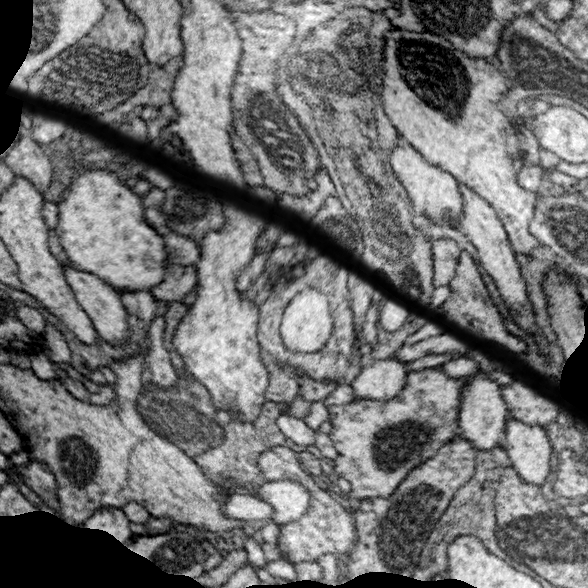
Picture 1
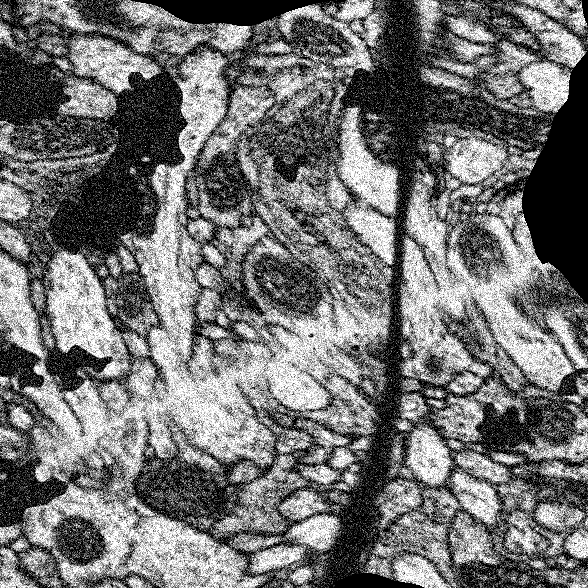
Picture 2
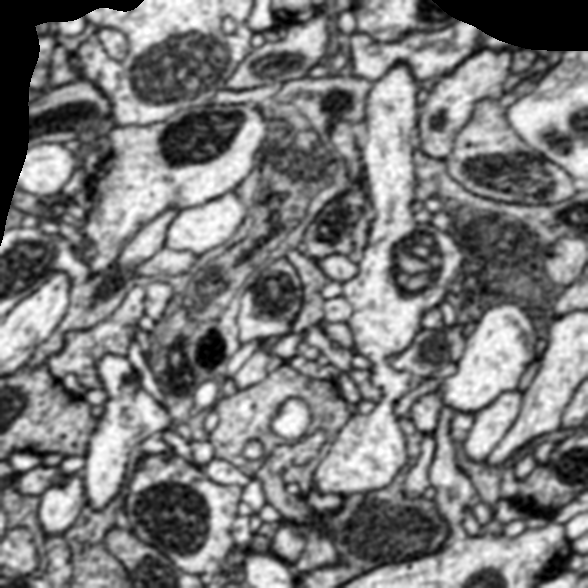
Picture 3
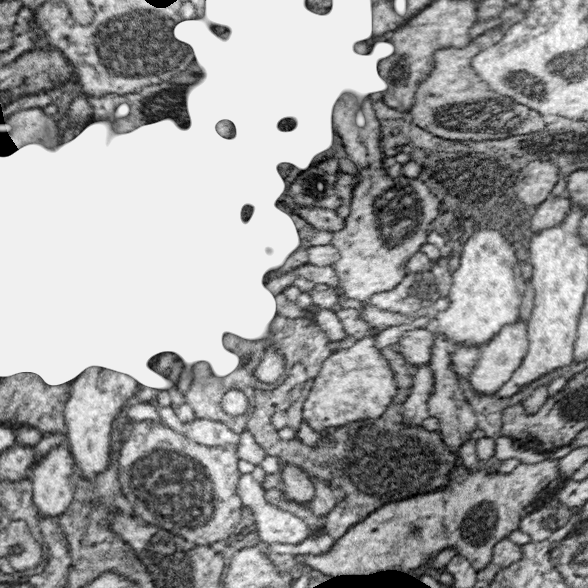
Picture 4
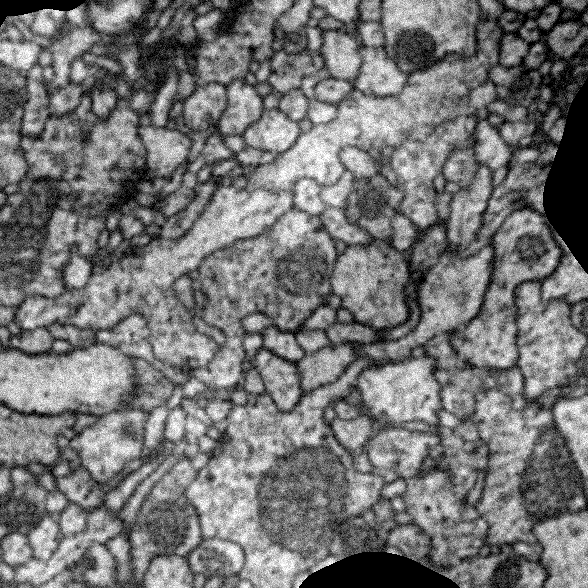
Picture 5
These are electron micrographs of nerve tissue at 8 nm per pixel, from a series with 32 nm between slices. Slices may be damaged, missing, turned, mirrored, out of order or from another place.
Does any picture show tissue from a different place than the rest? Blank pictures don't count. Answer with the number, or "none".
5

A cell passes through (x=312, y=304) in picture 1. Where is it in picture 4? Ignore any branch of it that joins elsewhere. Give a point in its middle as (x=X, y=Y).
(x=271, y=366)

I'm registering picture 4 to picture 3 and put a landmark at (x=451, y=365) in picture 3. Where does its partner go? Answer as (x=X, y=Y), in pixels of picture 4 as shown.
(x=441, y=301)

